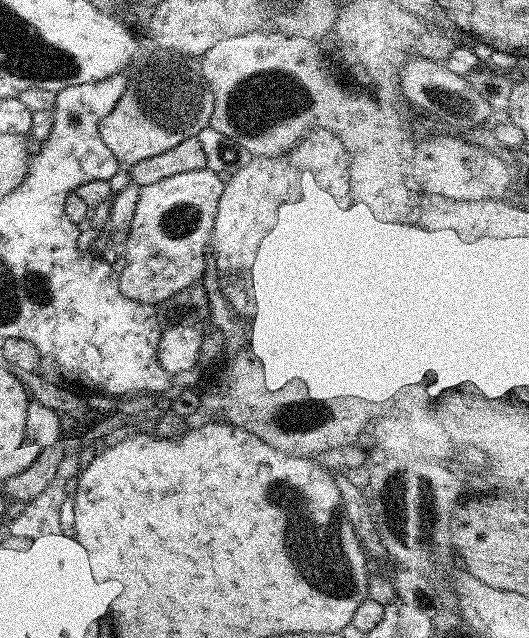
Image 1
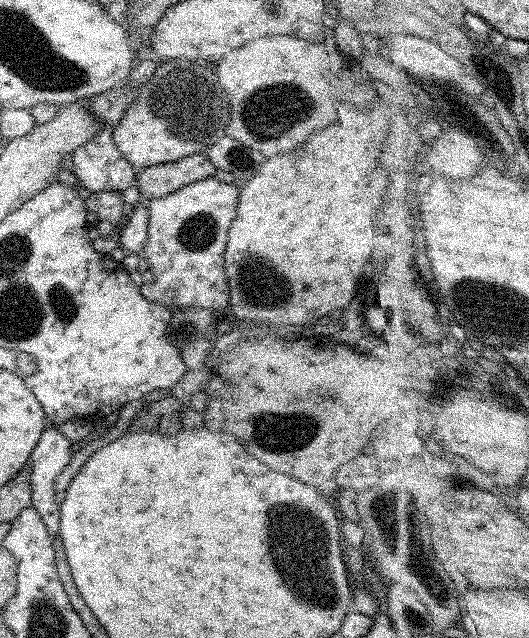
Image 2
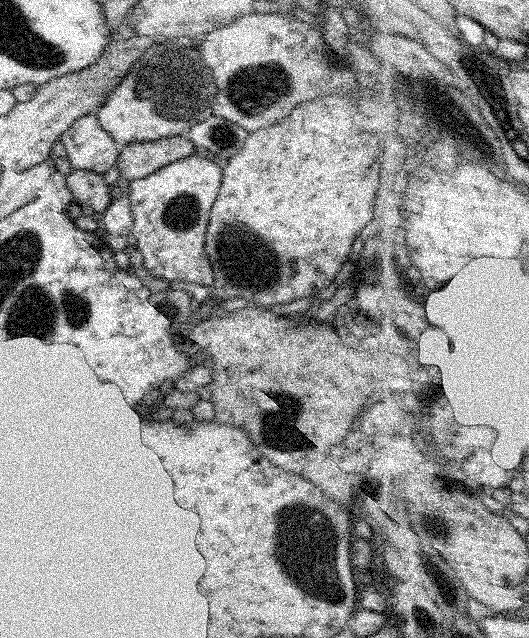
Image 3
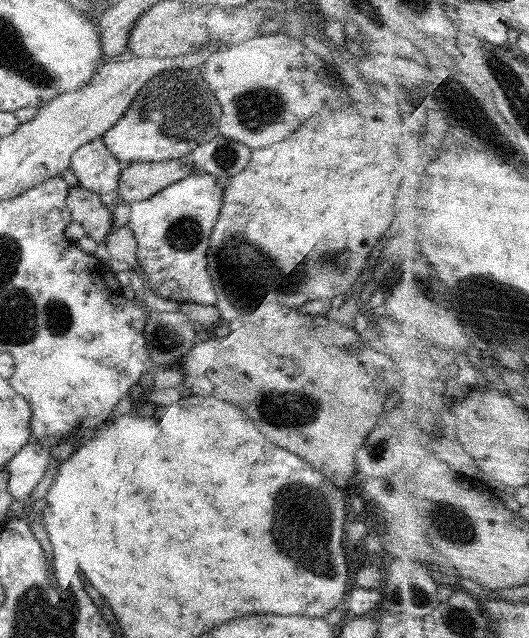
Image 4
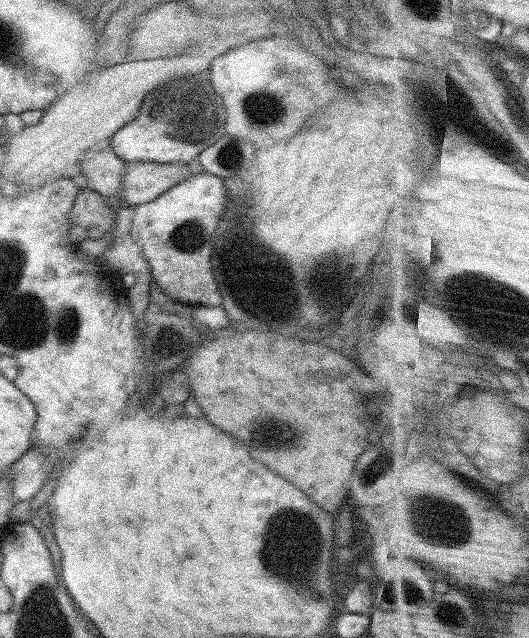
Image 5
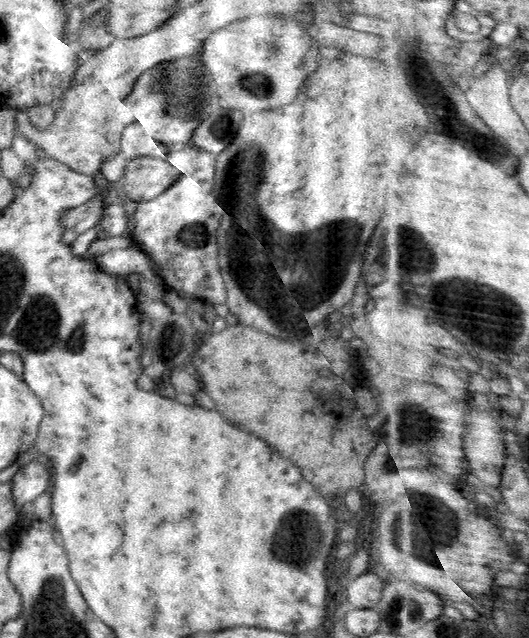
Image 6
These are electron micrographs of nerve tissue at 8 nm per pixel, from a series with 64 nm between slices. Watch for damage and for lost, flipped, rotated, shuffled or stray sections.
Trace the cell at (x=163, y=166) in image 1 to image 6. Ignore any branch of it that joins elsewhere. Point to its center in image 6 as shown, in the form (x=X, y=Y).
(x=144, y=179)

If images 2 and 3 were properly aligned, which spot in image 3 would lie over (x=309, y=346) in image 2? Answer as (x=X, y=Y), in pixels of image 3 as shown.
(x=294, y=324)

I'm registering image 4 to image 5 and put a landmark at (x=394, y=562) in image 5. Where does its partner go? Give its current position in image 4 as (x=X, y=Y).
(x=400, y=564)

